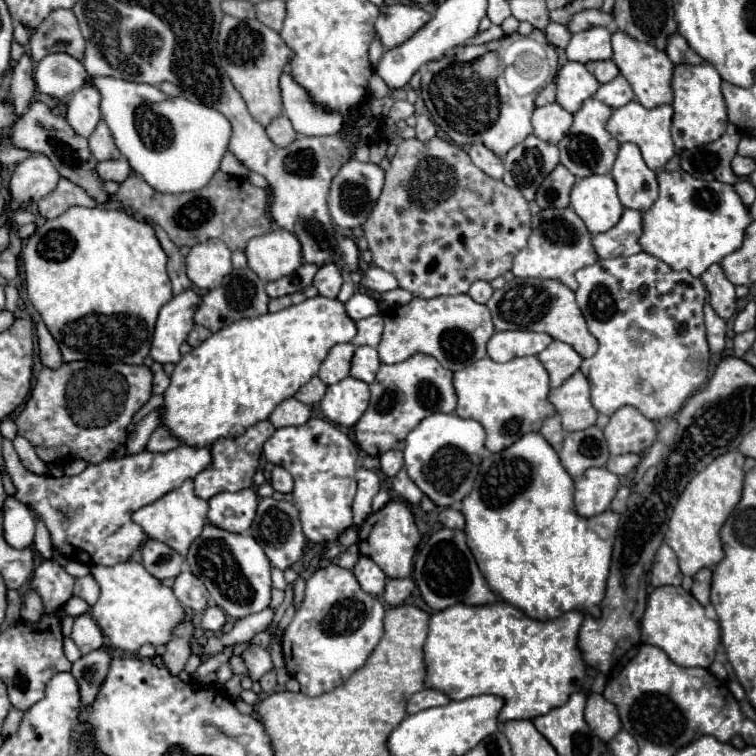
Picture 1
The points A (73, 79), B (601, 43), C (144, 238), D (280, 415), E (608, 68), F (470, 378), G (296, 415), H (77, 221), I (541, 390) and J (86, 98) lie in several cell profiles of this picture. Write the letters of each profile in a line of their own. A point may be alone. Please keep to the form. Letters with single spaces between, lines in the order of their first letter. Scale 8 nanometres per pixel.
A
B
C H
D G
E
F I
J

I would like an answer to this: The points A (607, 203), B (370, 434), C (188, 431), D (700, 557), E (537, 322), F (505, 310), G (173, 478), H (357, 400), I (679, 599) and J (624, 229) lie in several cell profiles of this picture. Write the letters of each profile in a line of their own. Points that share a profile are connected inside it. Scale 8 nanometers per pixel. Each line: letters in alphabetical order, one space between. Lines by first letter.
A
B
C
D
E F
G
H
I
J

